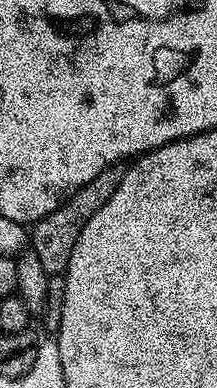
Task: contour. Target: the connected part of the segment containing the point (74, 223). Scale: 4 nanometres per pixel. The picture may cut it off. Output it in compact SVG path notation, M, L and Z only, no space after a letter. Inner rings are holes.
M117 163L106 171L99 173L90 183L74 191L50 215L35 222L30 229L30 249L38 255L38 263L46 267L50 275L60 275L65 272L70 263L70 255L74 255L74 243L78 243L78 235L82 235L82 227L90 223L90 219L106 203L110 203L110 195L118 191L118 183L122 183L125 166Z

